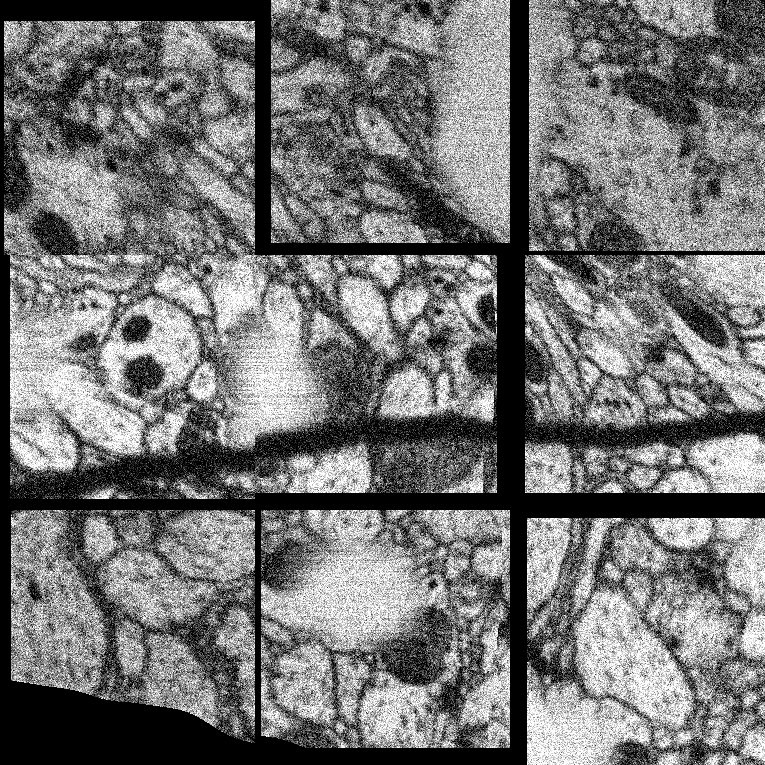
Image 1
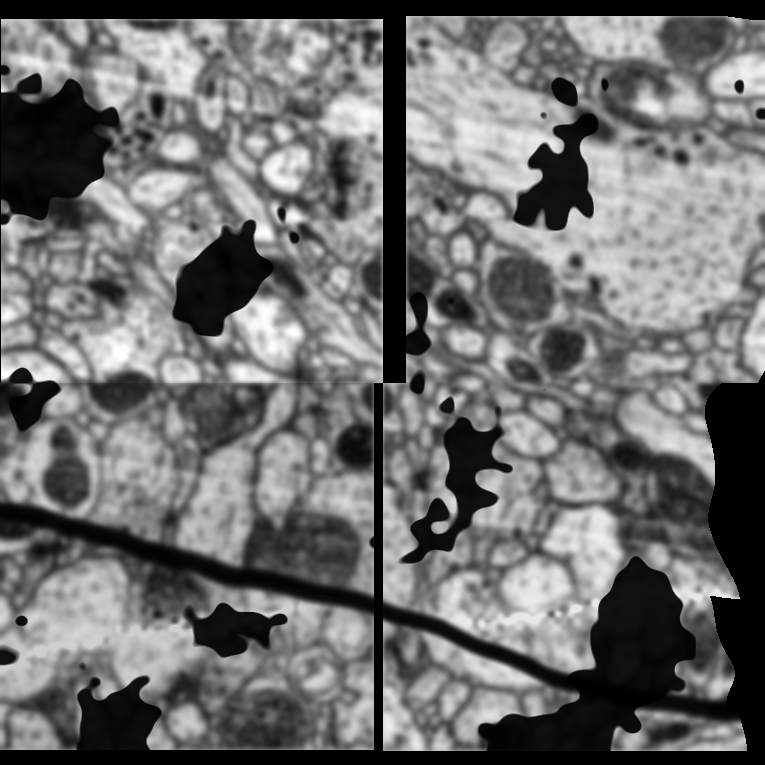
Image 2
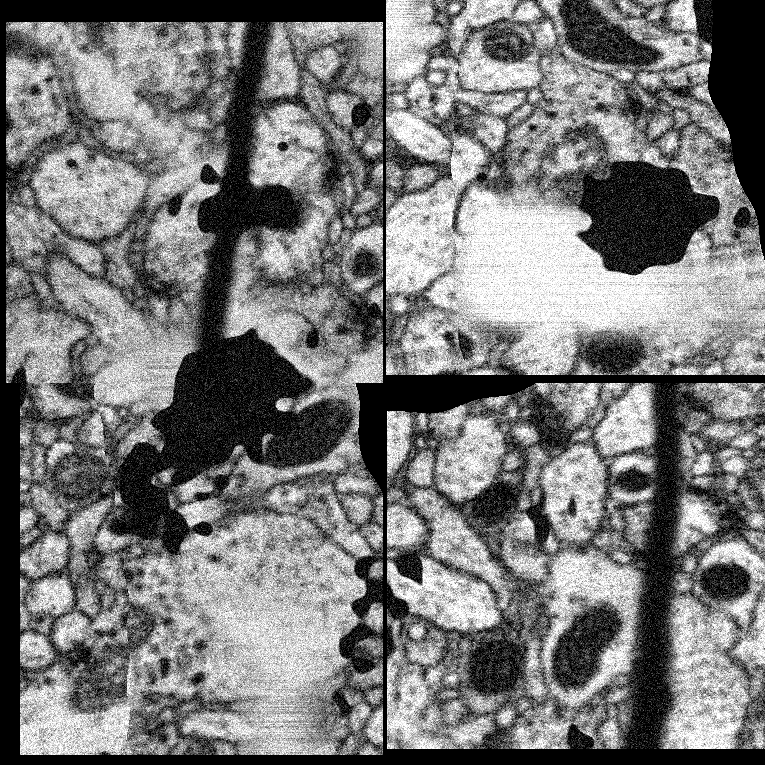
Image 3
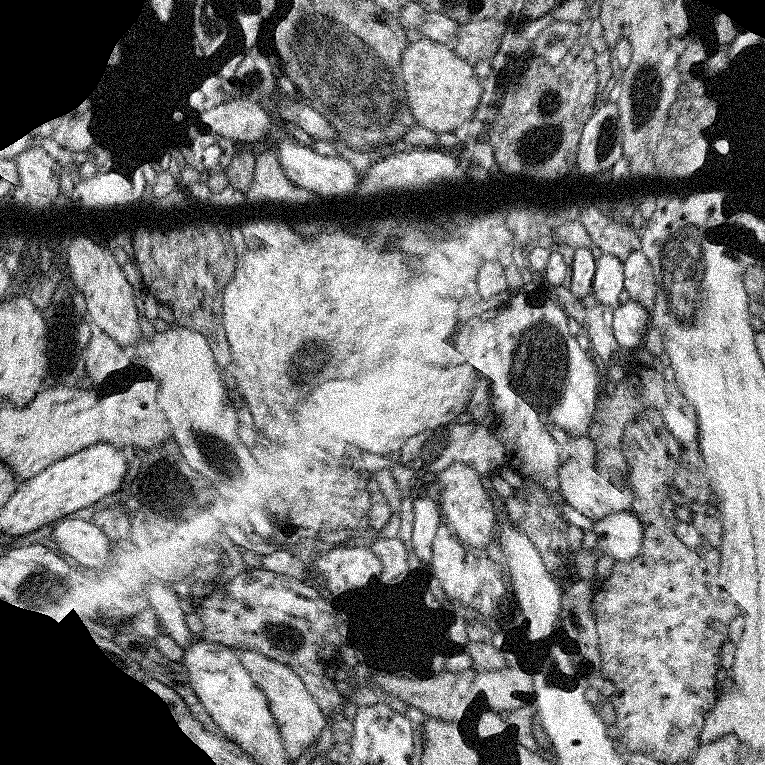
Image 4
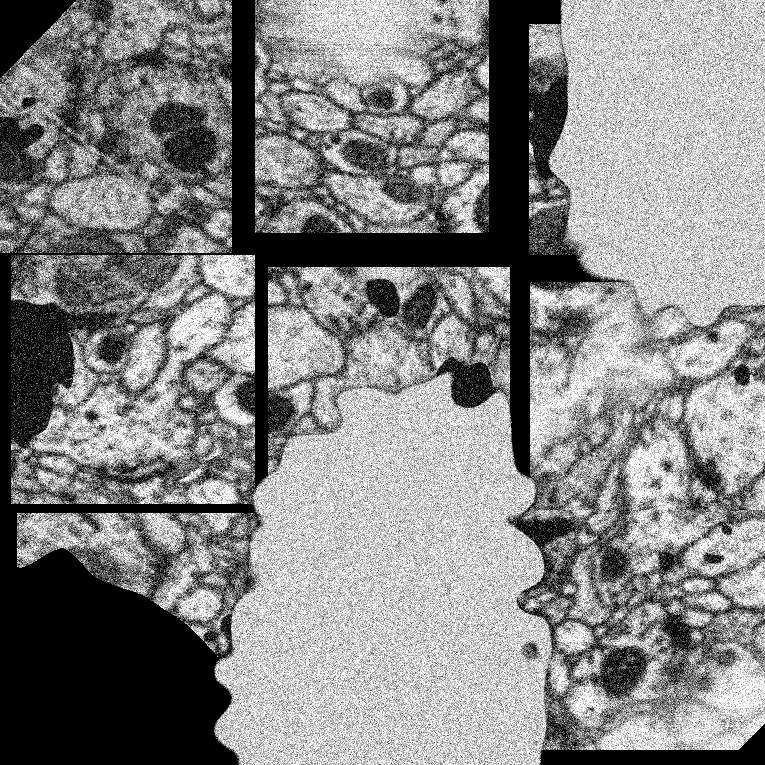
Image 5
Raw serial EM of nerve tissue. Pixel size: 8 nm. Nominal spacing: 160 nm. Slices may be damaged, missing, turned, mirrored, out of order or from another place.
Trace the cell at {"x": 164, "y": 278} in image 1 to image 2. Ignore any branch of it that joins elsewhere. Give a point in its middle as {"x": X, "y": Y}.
{"x": 73, "y": 359}

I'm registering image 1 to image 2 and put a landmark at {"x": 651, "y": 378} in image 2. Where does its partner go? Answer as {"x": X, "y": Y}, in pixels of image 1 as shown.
{"x": 743, "y": 344}

